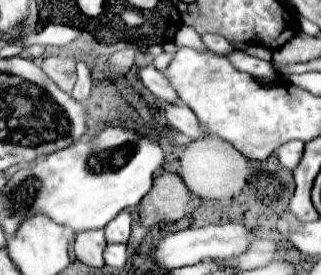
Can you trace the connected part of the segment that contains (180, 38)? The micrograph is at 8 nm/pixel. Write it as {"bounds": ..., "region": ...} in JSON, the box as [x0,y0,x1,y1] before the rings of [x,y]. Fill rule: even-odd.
{"bounds":[175,27,209,51],"region":[[[181,27],[175,35],[175,43],[181,45],[181,47],[191,47],[191,49],[197,49],[197,51],[209,51],[205,47],[205,43],[201,41],[201,35],[193,29],[193,27]]]}

